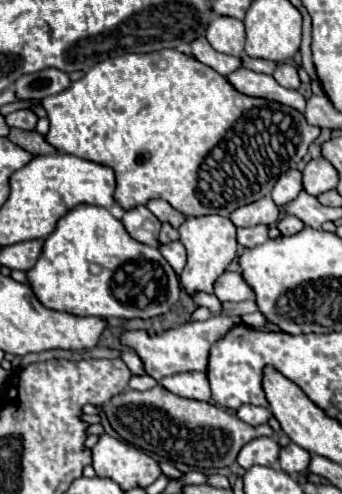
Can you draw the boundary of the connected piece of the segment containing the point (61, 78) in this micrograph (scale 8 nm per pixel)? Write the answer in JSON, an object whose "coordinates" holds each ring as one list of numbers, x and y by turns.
{"coordinates":[[44,69,38,73,22,75,16,81,16,95,20,99,42,99,48,95,58,95,70,87,70,77,58,69]]}

